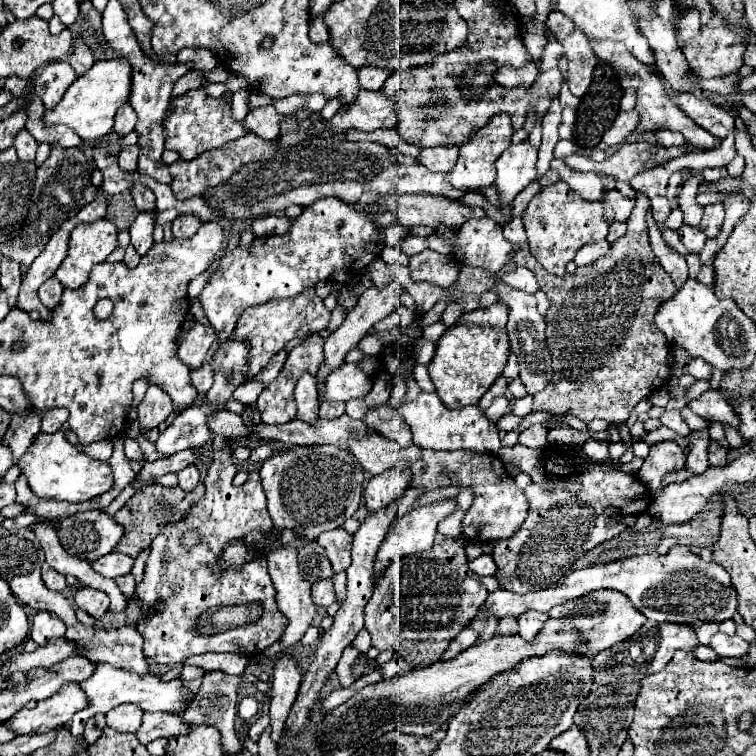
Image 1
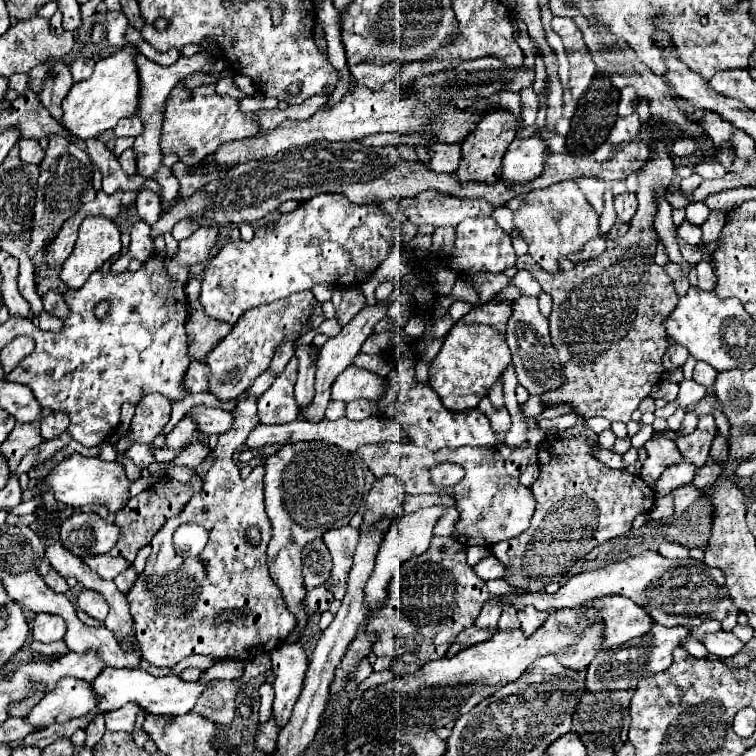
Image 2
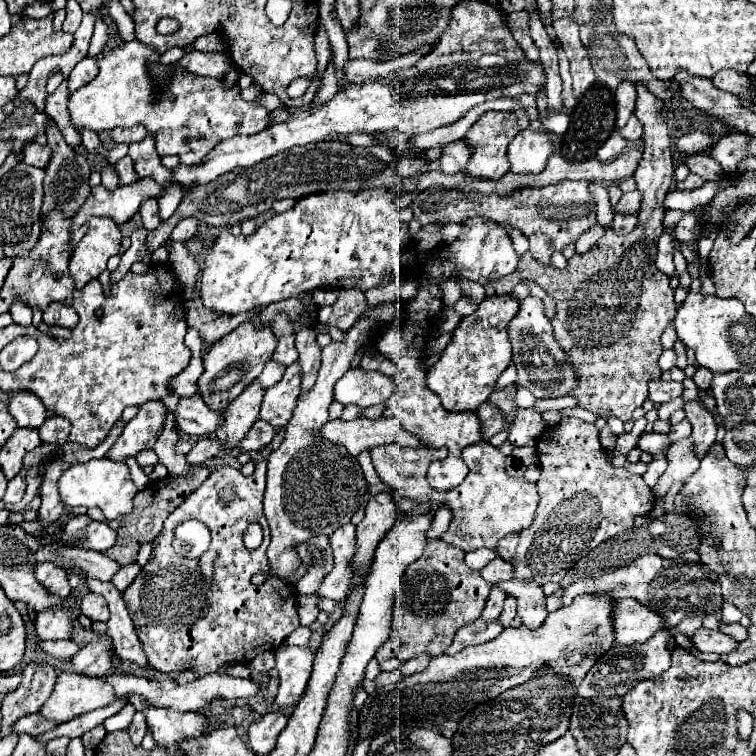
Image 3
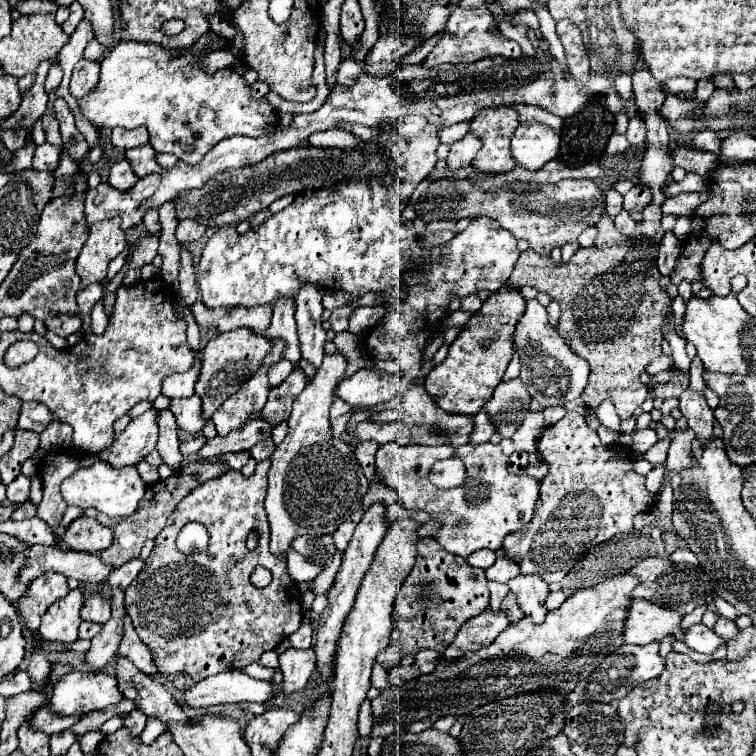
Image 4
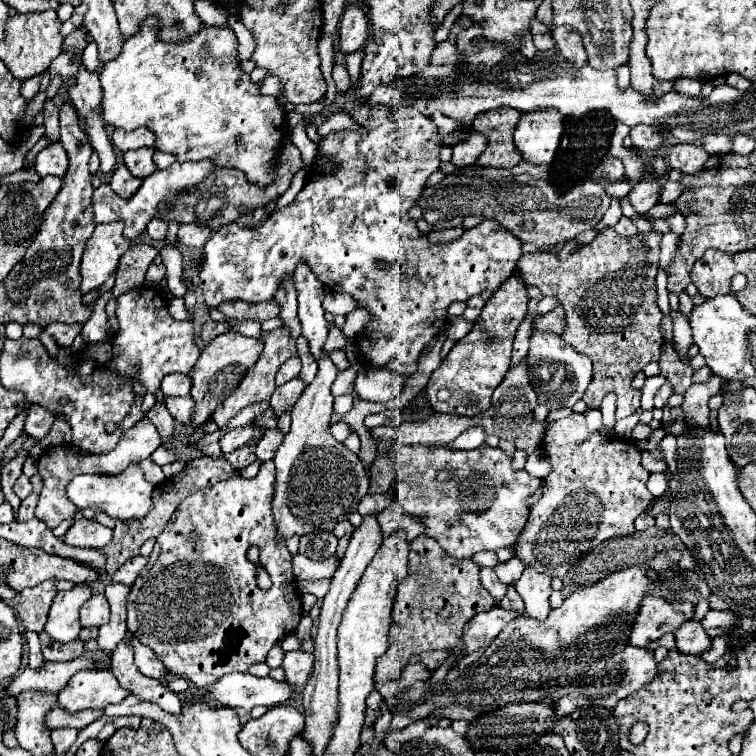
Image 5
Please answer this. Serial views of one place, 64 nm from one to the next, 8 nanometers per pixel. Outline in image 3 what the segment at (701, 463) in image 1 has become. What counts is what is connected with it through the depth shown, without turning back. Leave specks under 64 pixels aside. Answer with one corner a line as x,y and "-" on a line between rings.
702,400
686,402
684,412
686,412
686,418
692,422
690,440
692,440
694,456
700,460
700,456
704,456
704,452
708,452
708,448
712,448
718,426
716,426
712,414
706,410

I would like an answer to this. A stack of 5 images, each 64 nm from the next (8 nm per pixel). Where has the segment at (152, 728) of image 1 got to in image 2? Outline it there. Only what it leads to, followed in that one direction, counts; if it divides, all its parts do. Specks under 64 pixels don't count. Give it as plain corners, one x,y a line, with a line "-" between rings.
140,712
140,714
138,714
138,720
136,720
136,730
132,732
132,736
134,736
134,740
136,740
136,744
138,744
138,746
144,746
144,744
150,740
150,736
146,734
146,730
142,728
144,718
146,718
146,714
144,714
144,712

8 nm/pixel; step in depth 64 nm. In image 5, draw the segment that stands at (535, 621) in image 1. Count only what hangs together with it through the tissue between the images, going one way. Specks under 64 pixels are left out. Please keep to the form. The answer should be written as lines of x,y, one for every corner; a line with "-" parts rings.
526,568
524,574
512,584
524,600
526,614
534,620
544,620
550,612
550,606
548,606
548,596
552,594
550,582
552,578
548,574

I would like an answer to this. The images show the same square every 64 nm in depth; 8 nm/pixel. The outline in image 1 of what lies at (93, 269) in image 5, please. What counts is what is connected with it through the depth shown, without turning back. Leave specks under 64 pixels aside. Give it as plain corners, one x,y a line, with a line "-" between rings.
106,218
94,224
80,224
68,240
68,256
56,270
56,278
64,288
80,288
94,264
106,260
116,248
116,226

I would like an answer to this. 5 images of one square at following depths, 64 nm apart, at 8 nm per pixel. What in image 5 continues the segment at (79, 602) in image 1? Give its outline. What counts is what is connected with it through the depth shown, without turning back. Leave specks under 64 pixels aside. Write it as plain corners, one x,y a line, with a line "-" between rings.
92,594
90,600
80,608
80,624
82,626
102,626
108,622
110,608
104,594

